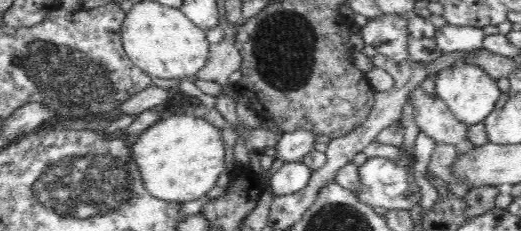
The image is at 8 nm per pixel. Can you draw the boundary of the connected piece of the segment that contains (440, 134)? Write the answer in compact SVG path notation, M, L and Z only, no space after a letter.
M421 85L415 86L408 98L411 98L410 105L419 131L436 142L455 145L458 153L464 154L475 147L467 139L469 127L454 116L443 99L428 95Z

